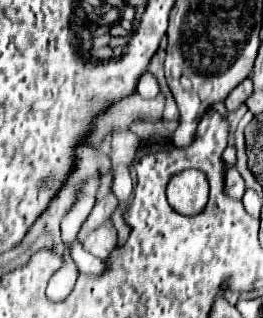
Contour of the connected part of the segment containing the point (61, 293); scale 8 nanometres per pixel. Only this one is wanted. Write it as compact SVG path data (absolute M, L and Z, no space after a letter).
M65 249L65 265L49 279L47 297L53 301L63 301L71 293L75 281L77 281L77 265L69 257L69 249Z

